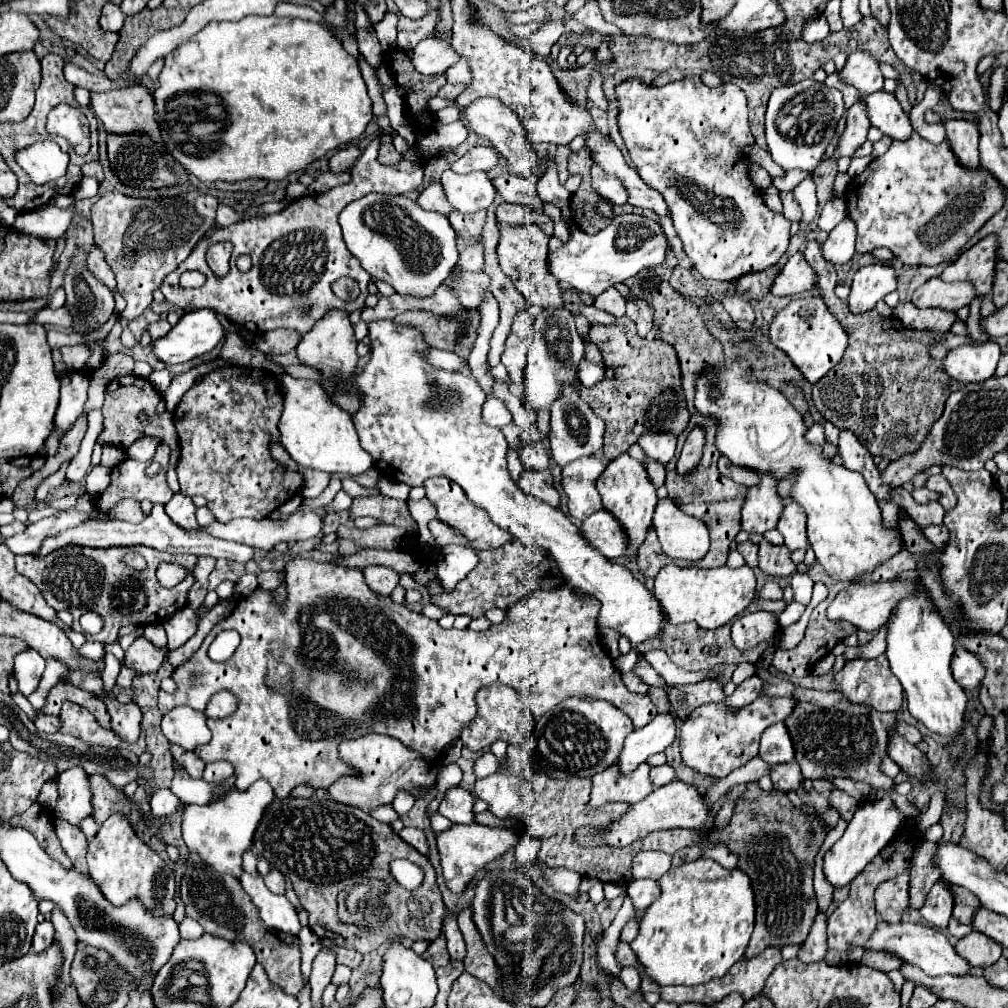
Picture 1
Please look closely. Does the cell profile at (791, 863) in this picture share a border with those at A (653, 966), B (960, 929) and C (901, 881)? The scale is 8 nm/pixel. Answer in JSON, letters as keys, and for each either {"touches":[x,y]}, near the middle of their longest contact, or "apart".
{"A":{"touches":[754,907]},"B":"apart","C":"apart"}

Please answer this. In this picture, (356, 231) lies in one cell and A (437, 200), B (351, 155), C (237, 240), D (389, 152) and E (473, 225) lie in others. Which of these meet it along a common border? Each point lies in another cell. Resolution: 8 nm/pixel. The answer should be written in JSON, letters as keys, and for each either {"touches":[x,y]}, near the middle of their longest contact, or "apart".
{"A":{"touches":[429,210]},"B":"apart","C":{"touches":[341,228]},"D":"apart","E":{"touches":[450,224]}}

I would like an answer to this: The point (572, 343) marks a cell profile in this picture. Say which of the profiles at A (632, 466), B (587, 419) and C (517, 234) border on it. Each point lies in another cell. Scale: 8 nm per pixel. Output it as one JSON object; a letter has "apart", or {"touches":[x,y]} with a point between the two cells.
{"A":"apart","B":{"touches":[561,392]},"C":{"touches":[551,307]}}

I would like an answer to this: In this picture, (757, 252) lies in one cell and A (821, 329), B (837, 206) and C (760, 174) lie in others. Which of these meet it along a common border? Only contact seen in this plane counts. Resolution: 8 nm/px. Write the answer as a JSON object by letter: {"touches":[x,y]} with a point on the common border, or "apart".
{"A":"apart","B":"apart","C":{"touches":[750,179]}}

